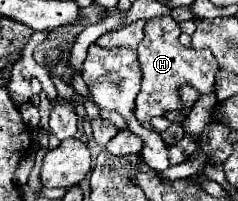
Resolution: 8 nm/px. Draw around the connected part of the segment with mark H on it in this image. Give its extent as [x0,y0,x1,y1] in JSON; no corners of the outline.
[136,16,217,122]

